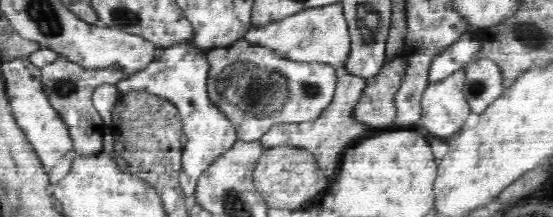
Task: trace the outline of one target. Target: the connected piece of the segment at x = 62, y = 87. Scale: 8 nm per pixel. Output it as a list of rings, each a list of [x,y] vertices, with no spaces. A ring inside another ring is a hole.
[[[62,56],[40,70],[43,91],[47,94],[51,107],[67,125],[77,155],[91,155],[103,151],[102,139],[107,126],[92,104],[92,95],[97,85],[103,85],[103,83],[113,85],[131,75],[119,71],[112,65],[105,69],[83,69],[77,63],[68,61]]]

